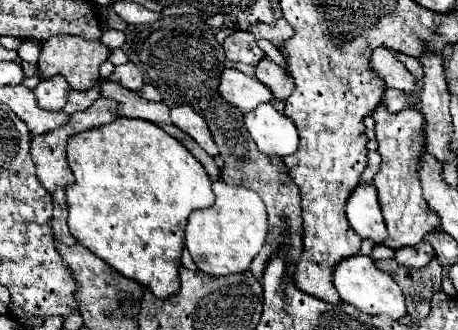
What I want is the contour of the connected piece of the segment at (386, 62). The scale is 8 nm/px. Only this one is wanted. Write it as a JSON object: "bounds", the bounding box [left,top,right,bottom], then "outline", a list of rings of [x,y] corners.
{"bounds":[372,48,416,96],"outline":[[[376,48],[372,52],[372,68],[380,74],[380,78],[384,78],[388,88],[402,90],[408,96],[416,92],[416,78],[404,70],[404,64],[400,64],[390,50]]]}

